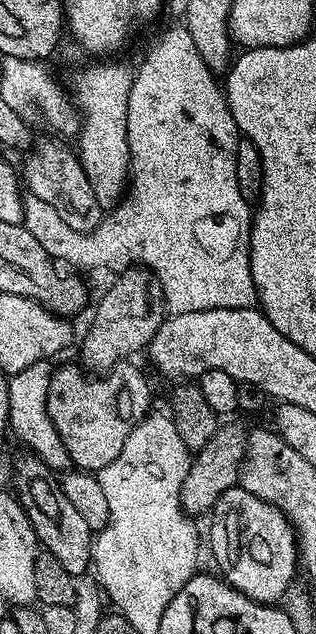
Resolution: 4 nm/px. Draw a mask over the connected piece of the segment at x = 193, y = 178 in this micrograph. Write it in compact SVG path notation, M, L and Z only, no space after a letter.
M184 26L167 29L146 50L141 64L139 60L136 65L134 84L131 86L127 103L127 146L130 147L129 179L127 191L122 196L120 203L102 219L101 225L93 232L80 232L79 230L71 230L71 226L67 226L67 222L63 222L63 218L59 218L59 210L47 206L47 202L43 202L43 198L35 198L31 195L24 197L24 226L35 238L35 242L39 242L39 246L43 246L43 250L47 250L47 254L53 257L54 261L60 262L62 265L70 264L73 267L70 269L73 270L81 270L77 268L106 268L109 274L126 272L128 268L138 266L148 268L163 290L166 309L173 314L187 314L188 312L215 310L216 308L252 308L258 303L257 287L251 278L251 266L249 265L251 206L245 201L243 194L239 194L239 182L235 178L235 158L239 151L239 145L237 145L239 133L229 105L225 101L224 93L218 81L216 84L215 80L214 73L203 62L199 50L195 50L195 41Z

